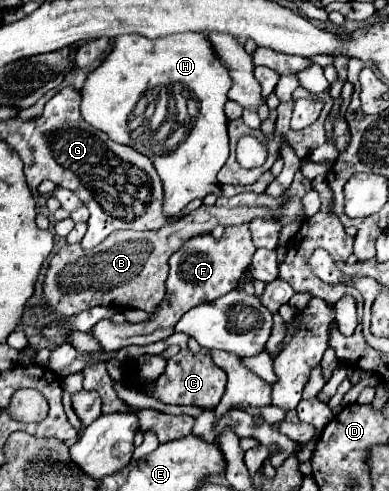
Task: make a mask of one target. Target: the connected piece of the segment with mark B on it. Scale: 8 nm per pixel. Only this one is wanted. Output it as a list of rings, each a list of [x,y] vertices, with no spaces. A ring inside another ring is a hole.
[[[202,205],[202,207],[194,209],[194,211],[190,211],[186,217],[182,217],[182,221],[168,223],[168,225],[164,225],[162,229],[156,229],[156,231],[114,231],[114,233],[108,235],[98,247],[94,247],[94,249],[90,249],[90,251],[82,249],[80,243],[64,245],[64,247],[52,257],[52,263],[50,263],[50,267],[48,267],[48,273],[46,273],[46,279],[44,279],[44,299],[50,303],[50,309],[52,309],[56,315],[62,315],[62,317],[76,315],[76,313],[86,311],[86,309],[96,307],[96,305],[104,305],[104,307],[112,307],[112,305],[116,305],[116,307],[136,307],[136,309],[144,309],[146,313],[152,313],[152,311],[156,311],[156,307],[158,307],[160,301],[164,299],[164,281],[166,281],[166,275],[168,275],[168,257],[170,257],[174,251],[178,251],[178,249],[184,245],[184,241],[188,241],[192,235],[210,233],[216,225],[224,225],[224,227],[228,227],[228,225],[240,225],[240,223],[248,223],[250,219],[256,219],[256,217],[266,217],[266,219],[270,219],[268,209],[266,209],[266,207],[236,207],[236,209],[226,209],[226,207],[216,207],[216,205],[212,205],[212,207]]]

